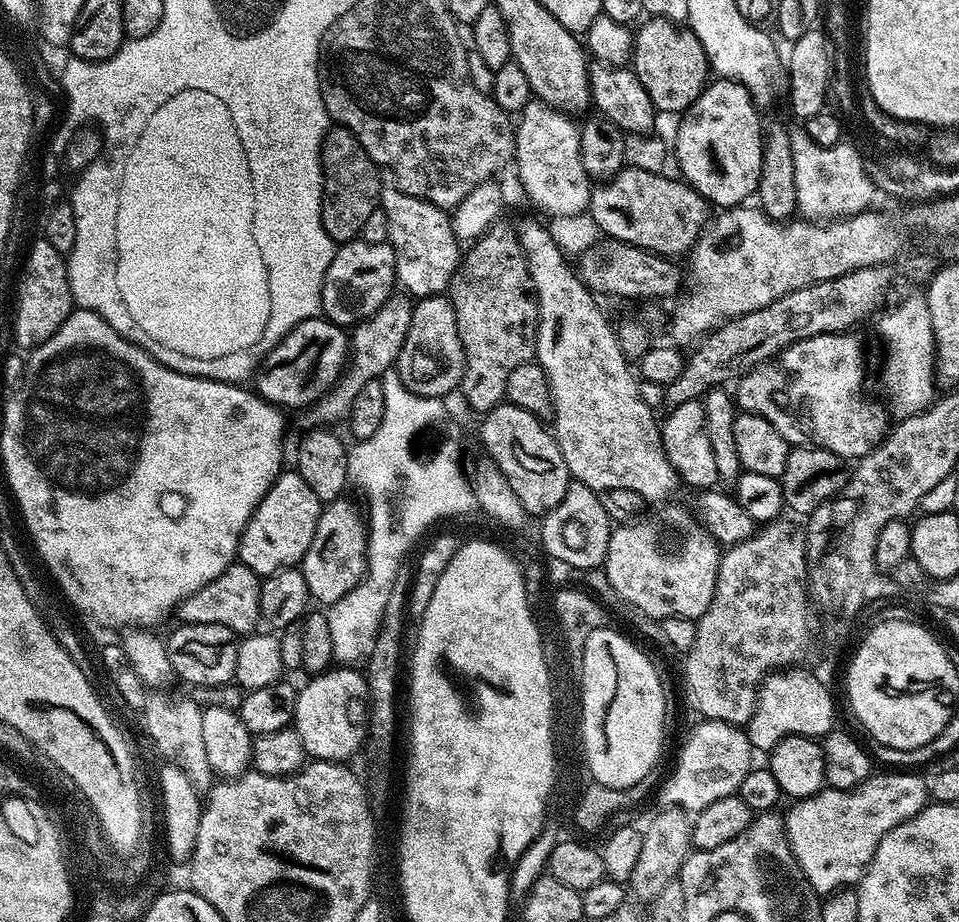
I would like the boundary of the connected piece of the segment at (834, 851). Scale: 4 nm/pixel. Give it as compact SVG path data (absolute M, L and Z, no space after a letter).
M908 770L889 772L892 772L889 776L879 774L869 776L859 788L853 788L850 792L825 786L812 796L797 799L793 803L796 805L786 812L788 845L792 847L801 876L813 892L831 894L845 886L855 885L863 876L868 863L874 858L878 842L882 842L882 838L886 838L886 834L894 830L894 826L914 818L929 803L928 786L923 775L911 776L913 773Z

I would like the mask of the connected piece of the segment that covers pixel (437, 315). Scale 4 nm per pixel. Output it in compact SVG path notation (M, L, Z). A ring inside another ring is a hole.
M437 294L417 299L412 305L410 330L406 342L394 365L400 380L419 396L447 397L447 392L456 392L464 373L464 351L462 338L458 338L458 318L447 295Z

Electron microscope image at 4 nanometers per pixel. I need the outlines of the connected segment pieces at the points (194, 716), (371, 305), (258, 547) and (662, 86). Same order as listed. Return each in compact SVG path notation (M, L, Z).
M149 691L142 709L144 728L148 731L149 738L156 743L157 750L164 755L165 761L179 765L197 790L211 789L214 783L214 773L206 758L206 741L202 739L204 708L192 700L191 695L179 696L176 692L166 691Z
M359 238L349 240L337 247L330 270L326 270L320 307L332 323L355 326L380 309L393 295L397 284L396 255L391 244L375 244Z
M295 470L281 471L279 478L272 483L270 490L257 506L256 513L248 519L248 524L244 528L243 534L240 535L239 563L250 566L250 570L254 570L261 578L274 574L279 568L299 565L314 538L314 530L318 526L321 511L320 499L316 497L314 490L310 490L310 486L306 486L300 473Z
M660 16L645 19L635 29L630 67L638 82L642 82L646 88L646 94L650 94L650 102L660 114L687 113L688 107L700 97L710 80L708 55L702 42L698 42L692 31Z

